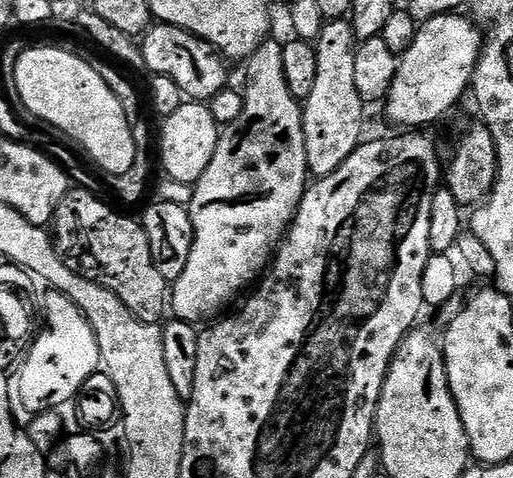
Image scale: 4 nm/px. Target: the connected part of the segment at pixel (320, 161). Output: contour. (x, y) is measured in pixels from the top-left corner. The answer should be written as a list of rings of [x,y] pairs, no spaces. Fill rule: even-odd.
[[[332,19],[314,41],[318,71],[314,87],[303,102],[304,146],[310,175],[315,178],[334,173],[362,143],[365,101],[355,88],[357,41],[346,19]]]

